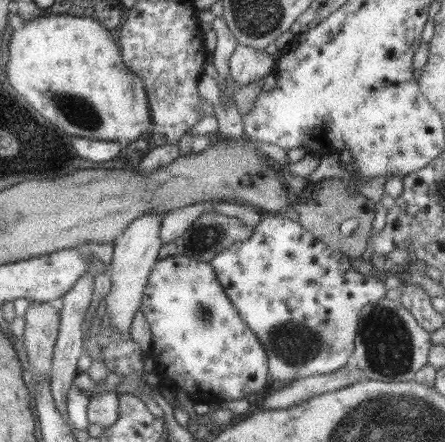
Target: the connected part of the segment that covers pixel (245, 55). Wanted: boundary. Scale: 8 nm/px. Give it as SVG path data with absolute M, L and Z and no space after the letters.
M237 45L229 58L229 78L234 84L257 83L271 72L273 57L264 50Z

